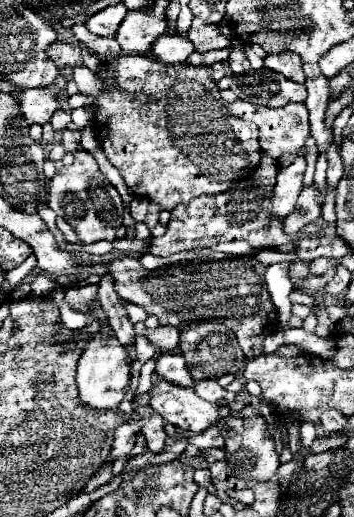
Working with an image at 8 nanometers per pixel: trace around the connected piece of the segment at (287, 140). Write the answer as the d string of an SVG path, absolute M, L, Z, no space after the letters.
M235 101L229 105L229 111L259 127L259 143L261 145L269 143L269 147L261 147L261 149L265 149L265 153L269 153L275 159L279 159L283 153L299 151L305 139L309 137L309 111L303 103L289 103L281 109L269 109L269 107L259 107L247 101Z

